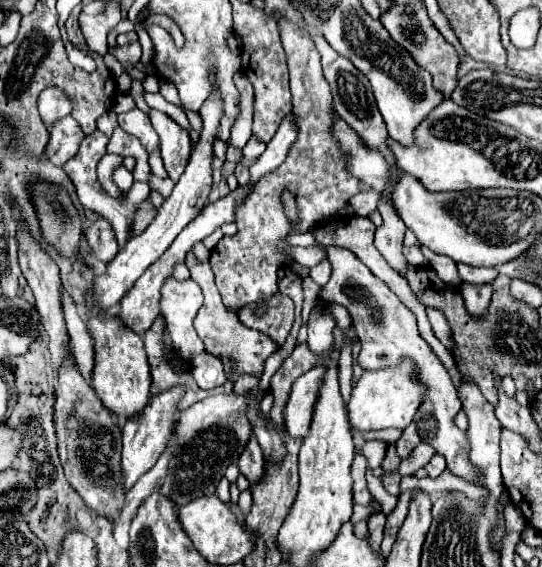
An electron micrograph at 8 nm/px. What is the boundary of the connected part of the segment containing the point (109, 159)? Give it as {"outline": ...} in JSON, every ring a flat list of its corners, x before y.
{"outline":[[105,154,101,160,99,160,99,168,97,168,97,176,99,176,99,182,101,186,105,188,105,192,113,198,123,198,123,192,115,186,115,182,111,180,111,174,117,166,122,165,123,158,115,154]]}

